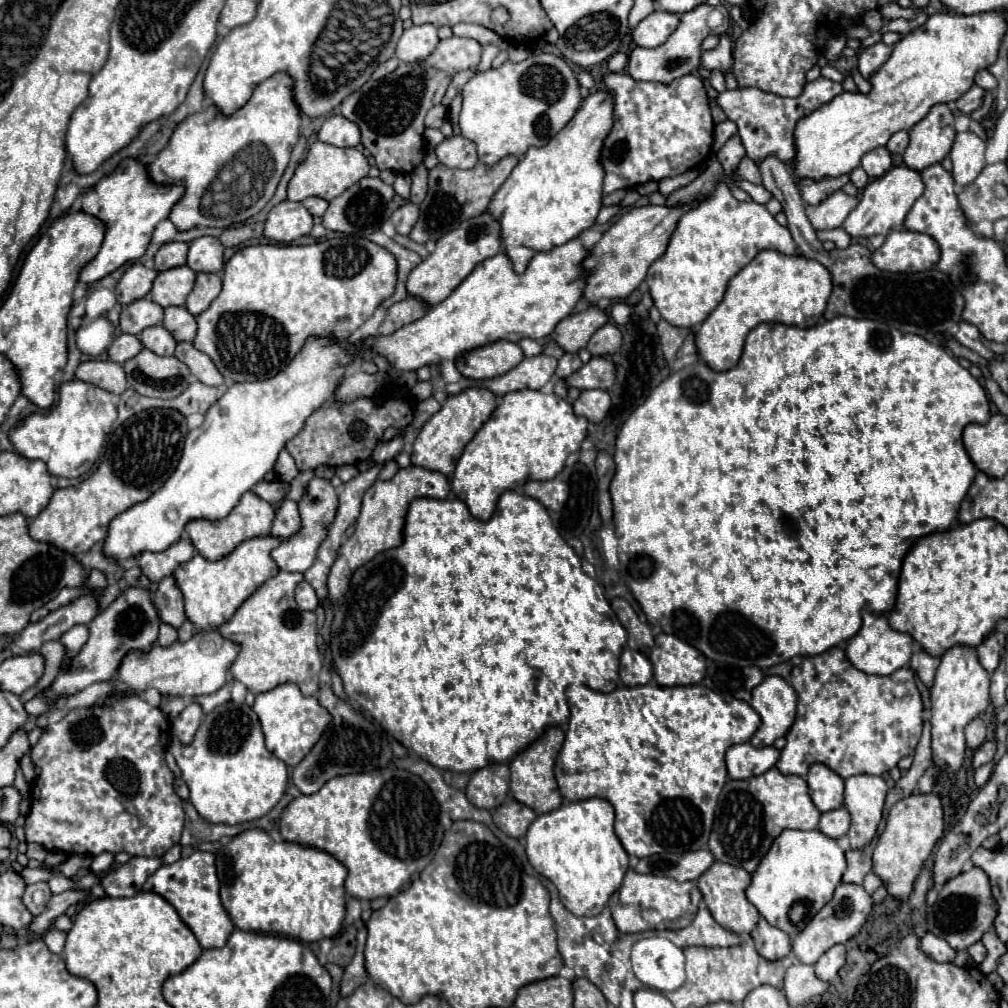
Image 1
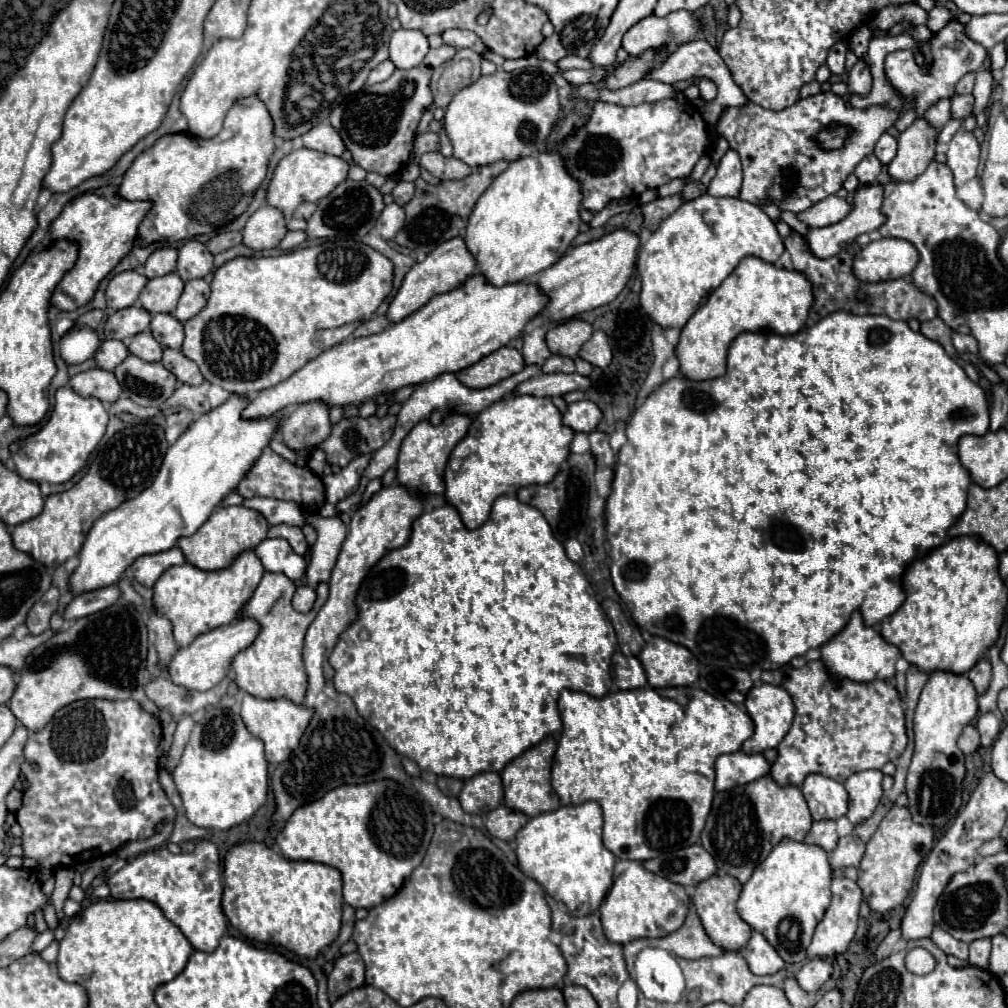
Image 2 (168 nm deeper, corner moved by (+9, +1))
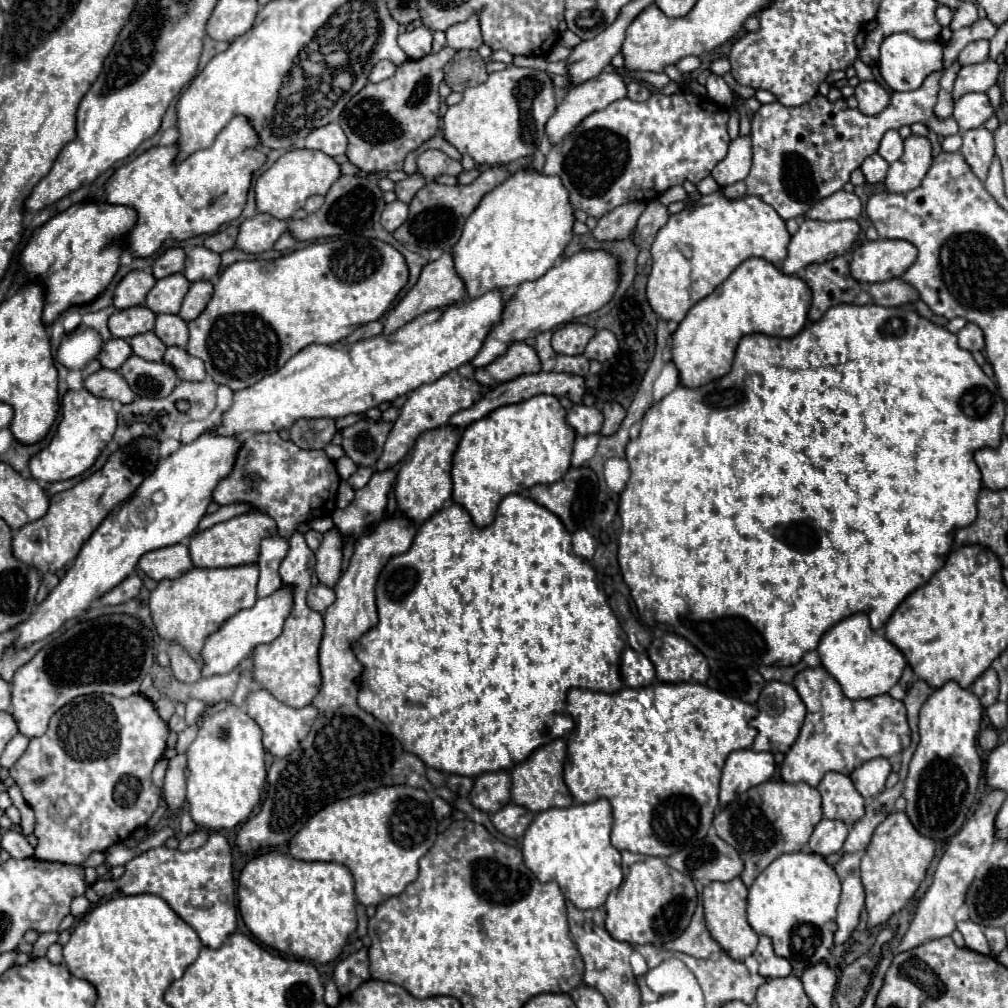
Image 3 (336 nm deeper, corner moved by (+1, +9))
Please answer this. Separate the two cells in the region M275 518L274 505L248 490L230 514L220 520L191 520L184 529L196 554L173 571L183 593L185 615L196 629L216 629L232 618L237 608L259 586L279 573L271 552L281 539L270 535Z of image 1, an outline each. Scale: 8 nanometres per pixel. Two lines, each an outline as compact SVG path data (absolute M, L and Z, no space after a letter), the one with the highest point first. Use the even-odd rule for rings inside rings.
M248 490L241 496L237 506L231 510L230 514L220 520L191 520L184 529L184 533L188 535L195 551L207 560L220 560L223 556L230 554L237 545L255 538L256 536L268 536L271 532L273 520L275 518L274 505L259 498L255 492Z
M273 535L256 536L244 540L220 560L207 560L196 553L173 571L177 586L183 593L186 618L196 629L216 629L228 622L252 592L279 573L279 566L271 558L271 552L281 541Z

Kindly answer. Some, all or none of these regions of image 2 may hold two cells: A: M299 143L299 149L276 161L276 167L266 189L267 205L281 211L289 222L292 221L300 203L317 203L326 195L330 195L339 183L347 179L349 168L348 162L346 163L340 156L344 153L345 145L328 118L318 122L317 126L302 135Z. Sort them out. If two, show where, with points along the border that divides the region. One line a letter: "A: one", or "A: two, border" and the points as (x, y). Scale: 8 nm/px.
A: two, border (300, 145), (320, 152), (340, 157)

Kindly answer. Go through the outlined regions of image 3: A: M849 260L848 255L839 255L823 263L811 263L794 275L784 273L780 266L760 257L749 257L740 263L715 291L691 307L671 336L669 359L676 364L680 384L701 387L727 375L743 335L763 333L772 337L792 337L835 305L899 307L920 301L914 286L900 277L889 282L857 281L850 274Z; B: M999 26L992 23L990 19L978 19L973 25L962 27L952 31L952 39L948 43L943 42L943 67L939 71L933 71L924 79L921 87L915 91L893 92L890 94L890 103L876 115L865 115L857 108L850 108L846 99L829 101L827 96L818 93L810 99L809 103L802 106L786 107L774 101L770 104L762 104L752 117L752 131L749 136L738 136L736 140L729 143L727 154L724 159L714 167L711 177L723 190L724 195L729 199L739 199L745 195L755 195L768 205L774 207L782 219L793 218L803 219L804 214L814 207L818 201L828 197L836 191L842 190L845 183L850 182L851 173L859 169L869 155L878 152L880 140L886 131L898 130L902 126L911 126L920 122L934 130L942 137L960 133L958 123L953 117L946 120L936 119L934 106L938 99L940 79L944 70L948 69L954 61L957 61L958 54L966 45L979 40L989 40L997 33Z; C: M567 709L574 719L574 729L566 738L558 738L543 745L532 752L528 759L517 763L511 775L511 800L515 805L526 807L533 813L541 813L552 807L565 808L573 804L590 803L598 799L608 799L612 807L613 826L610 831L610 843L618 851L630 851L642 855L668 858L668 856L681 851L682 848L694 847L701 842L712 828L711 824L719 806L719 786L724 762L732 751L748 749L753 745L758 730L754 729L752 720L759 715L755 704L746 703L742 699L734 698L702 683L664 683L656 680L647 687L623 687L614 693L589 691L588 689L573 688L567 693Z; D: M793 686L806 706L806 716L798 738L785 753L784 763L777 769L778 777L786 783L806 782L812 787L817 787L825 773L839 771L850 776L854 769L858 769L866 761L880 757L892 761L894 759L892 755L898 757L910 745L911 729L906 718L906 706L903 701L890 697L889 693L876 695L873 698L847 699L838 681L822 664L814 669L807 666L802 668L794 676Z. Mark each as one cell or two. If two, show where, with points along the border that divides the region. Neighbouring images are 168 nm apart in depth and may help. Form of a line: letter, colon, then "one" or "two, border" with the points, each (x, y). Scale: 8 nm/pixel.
A: two, border (800, 274), (811, 292), (806, 316), (808, 322)
B: two, border (749, 135), (752, 155), (746, 176), (721, 188)
C: two, border (566, 738), (566, 755), (562, 765), (562, 777), (573, 803)
D: one

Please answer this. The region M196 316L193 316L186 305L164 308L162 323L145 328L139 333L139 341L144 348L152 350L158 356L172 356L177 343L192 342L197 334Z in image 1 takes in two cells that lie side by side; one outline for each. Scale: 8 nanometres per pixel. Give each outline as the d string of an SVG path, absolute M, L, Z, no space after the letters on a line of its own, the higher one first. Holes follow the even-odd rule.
M186 305L164 308L163 326L174 336L176 342L192 342L197 334L196 316L193 316Z
M163 323L145 328L138 337L144 348L152 350L158 356L174 355L178 343L171 332L168 332L167 328L163 326Z

